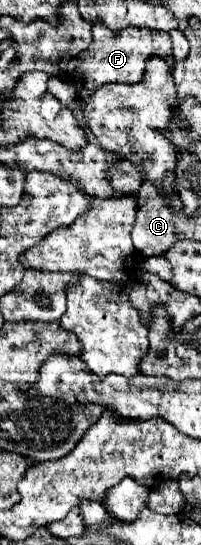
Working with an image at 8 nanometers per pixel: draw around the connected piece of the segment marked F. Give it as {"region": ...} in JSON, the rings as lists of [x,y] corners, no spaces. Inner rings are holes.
{"region":[[[95,22],[95,24],[91,24],[91,32],[93,32],[91,46],[85,52],[81,52],[79,56],[75,56],[73,64],[69,64],[69,68],[65,68],[65,72],[69,74],[69,80],[75,84],[81,98],[91,96],[93,90],[97,90],[101,84],[107,84],[107,82],[125,82],[125,84],[139,82],[145,72],[147,56],[155,54],[155,56],[167,58],[173,54],[169,34],[161,32],[161,30],[125,26],[123,30],[113,32],[105,24]]]}

